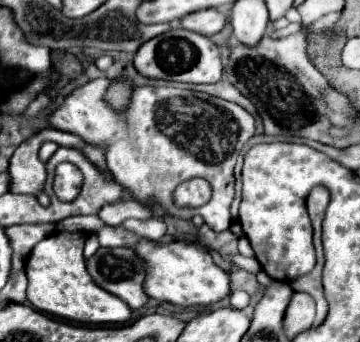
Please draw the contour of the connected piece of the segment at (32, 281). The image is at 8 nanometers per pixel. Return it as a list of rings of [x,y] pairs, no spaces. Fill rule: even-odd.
[[[82,231],[59,232],[40,241],[38,249],[32,249],[26,263],[28,301],[38,311],[76,323],[114,323],[130,319],[130,309],[126,307],[126,303],[92,281],[82,255],[85,240],[86,235]]]

